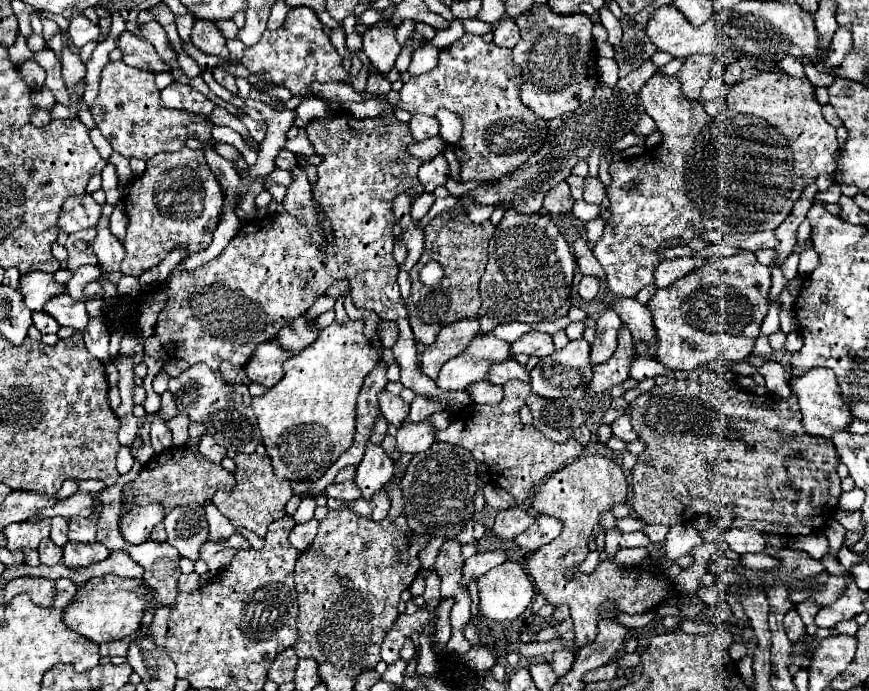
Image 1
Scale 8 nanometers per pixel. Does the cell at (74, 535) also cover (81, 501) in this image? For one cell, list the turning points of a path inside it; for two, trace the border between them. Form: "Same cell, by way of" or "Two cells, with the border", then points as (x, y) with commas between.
Two cells, with the border (69, 519), (73, 517), (91, 518), (97, 509)

